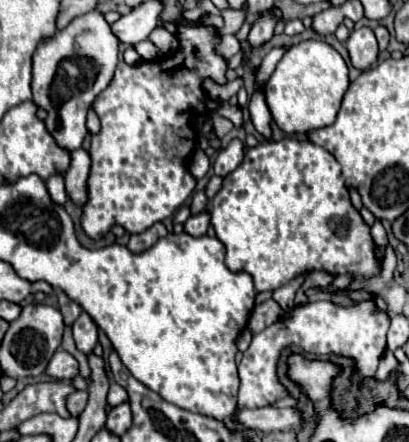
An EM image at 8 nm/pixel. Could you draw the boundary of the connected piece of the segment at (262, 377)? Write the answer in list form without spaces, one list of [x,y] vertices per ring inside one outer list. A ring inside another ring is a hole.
[[[373,299],[355,303],[351,307],[335,305],[333,301],[315,301],[301,307],[295,307],[289,311],[283,319],[269,325],[261,333],[253,335],[253,341],[249,349],[243,353],[243,359],[239,363],[239,395],[237,403],[249,409],[255,407],[267,407],[273,401],[285,397],[283,385],[277,383],[275,365],[281,355],[281,351],[303,351],[307,355],[347,355],[357,361],[357,375],[359,377],[371,377],[377,371],[379,359],[383,351],[387,349],[387,335],[389,329],[389,313],[379,309]]]

